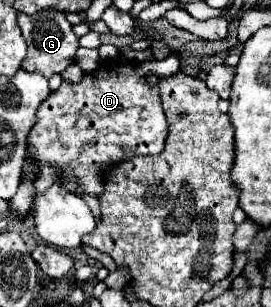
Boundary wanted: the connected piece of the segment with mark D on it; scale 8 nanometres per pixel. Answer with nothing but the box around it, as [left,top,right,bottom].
[27,53,179,197]

